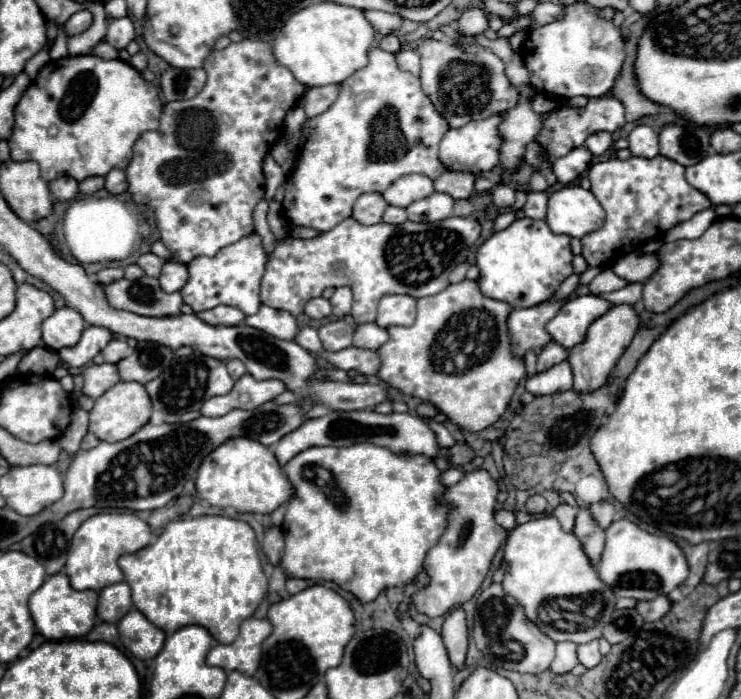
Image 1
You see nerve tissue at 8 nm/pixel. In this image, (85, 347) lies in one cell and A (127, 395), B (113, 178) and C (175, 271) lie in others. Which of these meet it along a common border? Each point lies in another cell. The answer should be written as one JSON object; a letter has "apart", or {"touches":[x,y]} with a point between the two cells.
{"A":"apart","B":"apart","C":"apart"}

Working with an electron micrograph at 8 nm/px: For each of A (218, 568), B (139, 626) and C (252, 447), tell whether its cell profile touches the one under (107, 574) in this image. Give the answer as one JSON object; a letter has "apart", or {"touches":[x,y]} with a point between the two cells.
{"A":{"touches":[123,555]},"B":"apart","C":"apart"}

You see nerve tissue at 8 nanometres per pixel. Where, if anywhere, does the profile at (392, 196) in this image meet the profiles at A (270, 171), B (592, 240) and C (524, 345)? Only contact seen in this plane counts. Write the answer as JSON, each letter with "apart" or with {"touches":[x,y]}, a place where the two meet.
{"A":"apart","B":"apart","C":"apart"}

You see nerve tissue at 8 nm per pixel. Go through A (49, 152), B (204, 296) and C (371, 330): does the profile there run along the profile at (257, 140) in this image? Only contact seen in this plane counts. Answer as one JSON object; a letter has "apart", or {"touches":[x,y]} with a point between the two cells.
{"A":{"touches":[142,133]},"B":{"touches":[220,248]},"C":"apart"}

